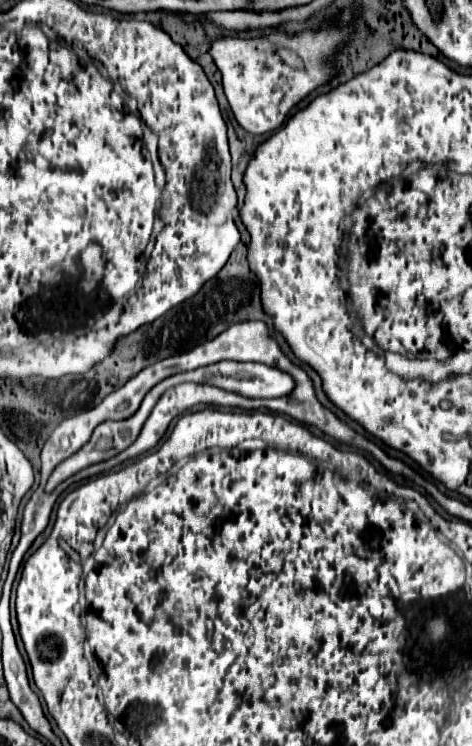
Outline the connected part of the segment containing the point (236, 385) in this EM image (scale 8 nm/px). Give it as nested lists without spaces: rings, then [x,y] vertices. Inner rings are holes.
[[[231,360],[197,368],[197,384],[213,384],[229,392],[241,392],[241,396],[257,396],[257,398],[281,398],[289,396],[295,390],[293,376],[275,366],[265,366],[259,362],[231,362]]]

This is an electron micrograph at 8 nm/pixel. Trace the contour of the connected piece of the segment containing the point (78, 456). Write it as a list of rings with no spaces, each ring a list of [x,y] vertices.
[[[137,410],[127,420],[99,424],[95,428],[91,440],[79,452],[75,452],[73,458],[63,460],[53,470],[53,474],[49,476],[49,480],[45,484],[45,492],[53,492],[57,484],[61,484],[69,476],[77,474],[81,468],[87,468],[87,466],[91,466],[95,462],[101,462],[101,460],[109,460],[111,456],[115,456],[117,452],[121,452],[125,446],[133,444],[133,440],[141,432],[141,426],[143,426],[145,420],[147,420],[145,412]]]

